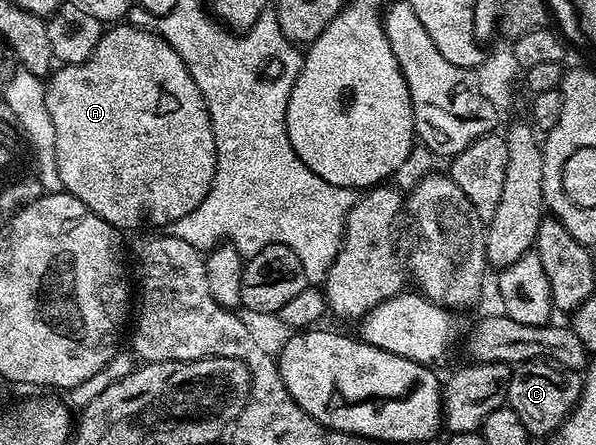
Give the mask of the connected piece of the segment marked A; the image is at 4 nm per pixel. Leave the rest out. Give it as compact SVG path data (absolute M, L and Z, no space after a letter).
M130 23L112 24L97 43L93 55L89 55L89 59L85 59L85 63L80 65L60 64L50 74L45 88L47 90L45 107L49 111L49 119L53 119L57 175L61 175L63 189L77 199L81 199L81 203L85 203L85 207L89 207L89 211L93 211L101 219L105 219L105 223L109 223L120 231L139 229L142 225L152 225L155 228L152 230L159 231L162 230L159 229L162 225L170 227L175 221L185 218L185 215L201 204L205 195L211 190L217 167L217 143L213 135L207 104L197 83L193 83L193 75L189 75L181 55L177 55L177 51L173 51L173 47L169 47L169 43L158 33L151 29L141 29L138 25Z

